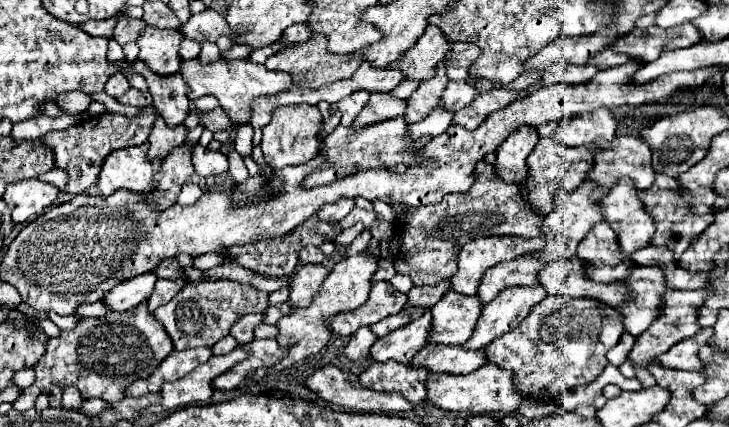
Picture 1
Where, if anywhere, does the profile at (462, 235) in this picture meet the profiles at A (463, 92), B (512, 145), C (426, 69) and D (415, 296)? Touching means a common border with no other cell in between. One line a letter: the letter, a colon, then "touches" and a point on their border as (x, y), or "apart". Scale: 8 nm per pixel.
A: apart
B: touches (502, 178)
C: apart
D: touches (431, 285)

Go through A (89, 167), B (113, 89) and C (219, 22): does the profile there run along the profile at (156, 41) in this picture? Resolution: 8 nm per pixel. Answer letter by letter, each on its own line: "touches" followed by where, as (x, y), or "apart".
A: apart
B: apart
C: touches (180, 32)

